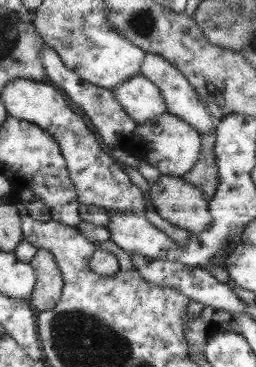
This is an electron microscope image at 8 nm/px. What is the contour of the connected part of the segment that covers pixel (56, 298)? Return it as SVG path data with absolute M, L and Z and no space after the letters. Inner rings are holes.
M38 249L30 265L34 268L37 280L28 299L37 311L50 311L61 300L63 275L48 249Z

